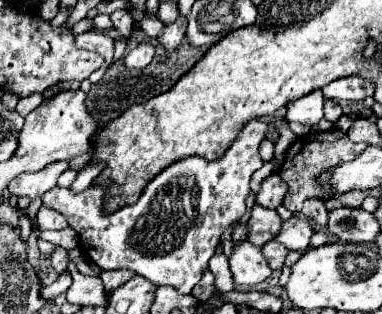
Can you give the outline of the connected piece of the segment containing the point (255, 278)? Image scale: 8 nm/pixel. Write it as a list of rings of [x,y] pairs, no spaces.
[[[248,242],[234,246],[234,252],[230,256],[230,270],[234,284],[238,286],[254,286],[258,282],[264,282],[272,274],[272,268],[264,260],[260,248]]]

